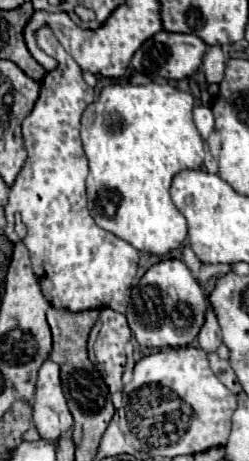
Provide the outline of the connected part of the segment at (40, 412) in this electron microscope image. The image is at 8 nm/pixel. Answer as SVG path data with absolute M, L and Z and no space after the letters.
M47 359L39 369L33 421L39 429L39 435L49 441L55 441L63 431L73 427L73 417L61 387L59 365L51 359Z

